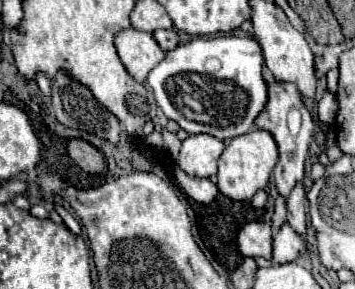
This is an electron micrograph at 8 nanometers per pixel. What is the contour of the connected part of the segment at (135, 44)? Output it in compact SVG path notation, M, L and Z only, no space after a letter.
M126 29L116 37L118 55L126 67L126 71L138 81L146 83L148 73L162 61L164 51L154 41L152 33L144 33L138 29Z

